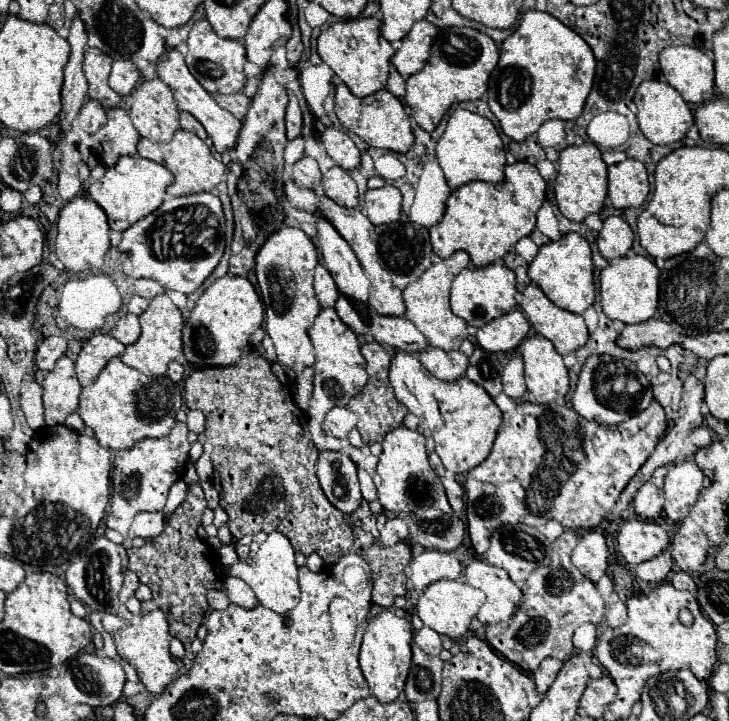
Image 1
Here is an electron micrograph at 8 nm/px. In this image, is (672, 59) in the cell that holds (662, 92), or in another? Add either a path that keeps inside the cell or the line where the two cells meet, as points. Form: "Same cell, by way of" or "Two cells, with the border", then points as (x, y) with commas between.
Two cells, with the border (660, 77), (671, 84), (681, 94), (683, 100), (693, 107)

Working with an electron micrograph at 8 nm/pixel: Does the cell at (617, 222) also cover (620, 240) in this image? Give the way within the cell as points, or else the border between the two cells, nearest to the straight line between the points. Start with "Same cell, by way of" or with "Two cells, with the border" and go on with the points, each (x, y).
Same cell, by way of (607, 232)

